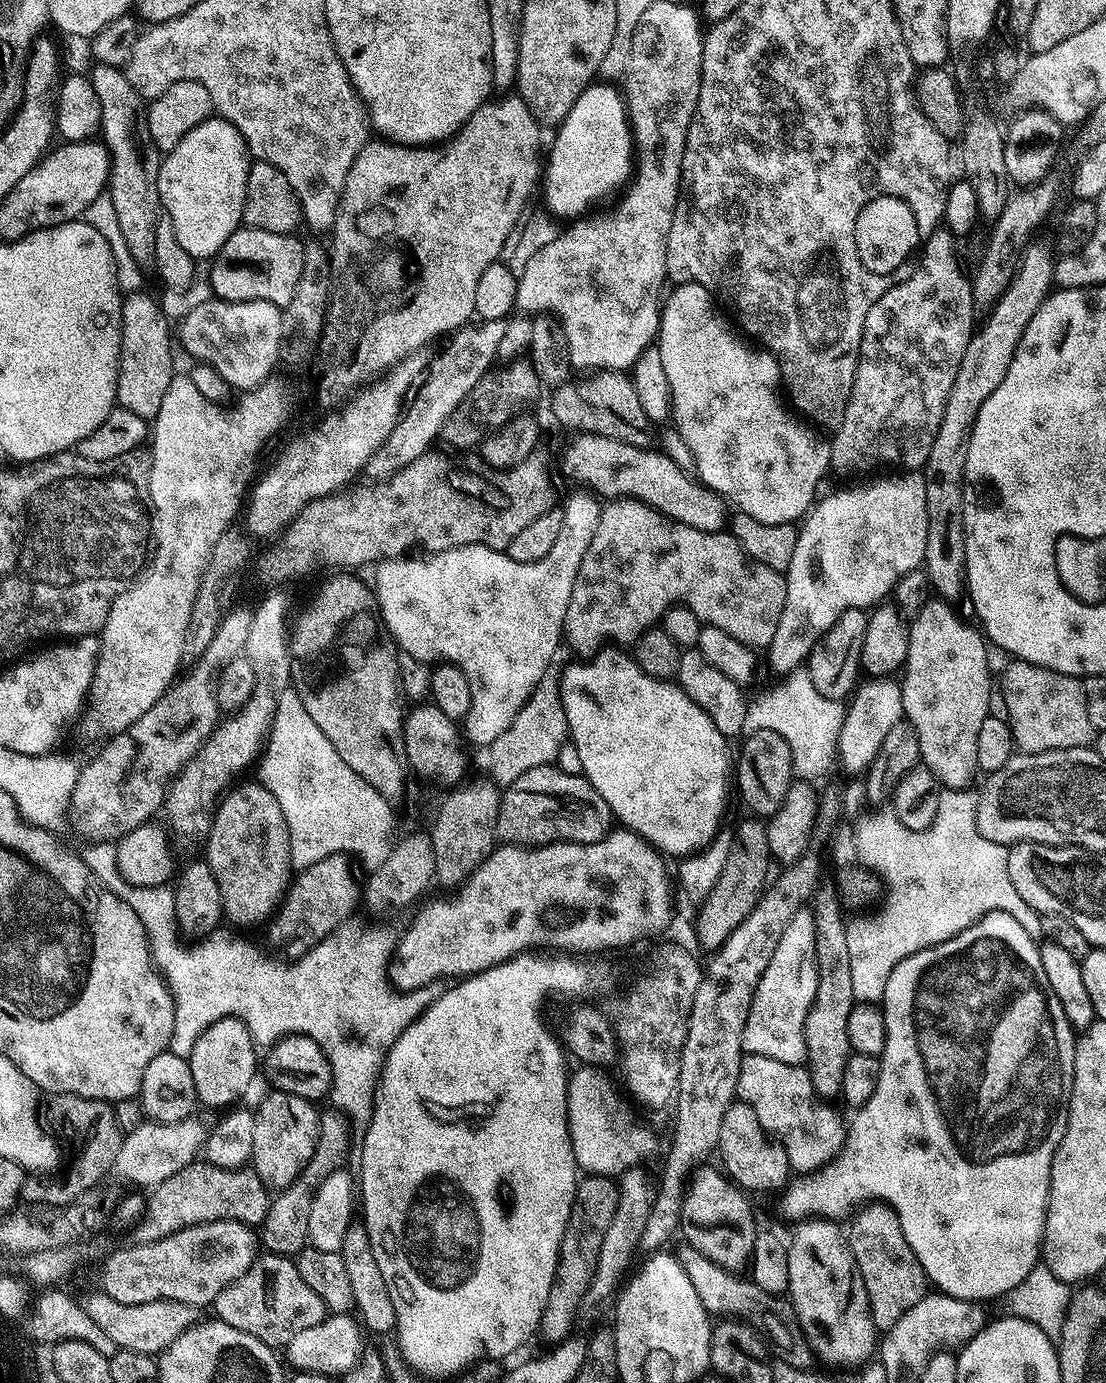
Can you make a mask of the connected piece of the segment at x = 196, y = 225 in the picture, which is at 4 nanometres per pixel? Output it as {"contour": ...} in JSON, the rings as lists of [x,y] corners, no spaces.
{"contour":[[[209,118],[161,159],[158,194],[163,215],[170,218],[182,250],[197,262],[211,261],[226,238],[241,227],[246,202],[250,153],[242,134],[229,120]]]}

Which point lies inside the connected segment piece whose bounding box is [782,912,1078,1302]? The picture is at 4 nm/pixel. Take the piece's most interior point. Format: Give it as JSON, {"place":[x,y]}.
{"place":[972,1103]}

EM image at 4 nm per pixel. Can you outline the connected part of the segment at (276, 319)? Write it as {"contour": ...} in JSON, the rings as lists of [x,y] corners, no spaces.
{"contour":[[[207,298],[196,304],[178,324],[178,344],[185,348],[193,361],[208,365],[218,372],[234,390],[256,390],[269,379],[280,364],[282,342],[282,309],[270,302],[230,302]]]}

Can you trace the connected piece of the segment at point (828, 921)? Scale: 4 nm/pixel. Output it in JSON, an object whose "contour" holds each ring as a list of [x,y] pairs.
{"contour":[[[824,884],[824,888],[816,888],[814,915],[818,990],[806,1016],[804,1033],[808,1050],[806,1067],[816,1092],[825,1098],[840,1096],[842,1070],[846,1070],[846,1062],[853,1053],[850,1038],[846,1038],[846,1025],[850,1019],[850,1010],[858,1003],[850,975],[850,946],[846,946],[848,930],[843,911],[845,909],[842,907],[838,889],[832,892],[828,884]]]}

